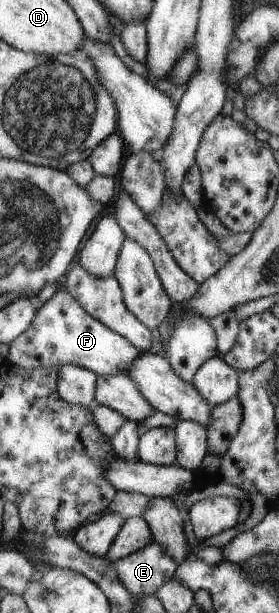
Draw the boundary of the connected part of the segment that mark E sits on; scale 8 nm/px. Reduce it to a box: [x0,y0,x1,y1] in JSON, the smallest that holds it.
[112,539,176,596]

